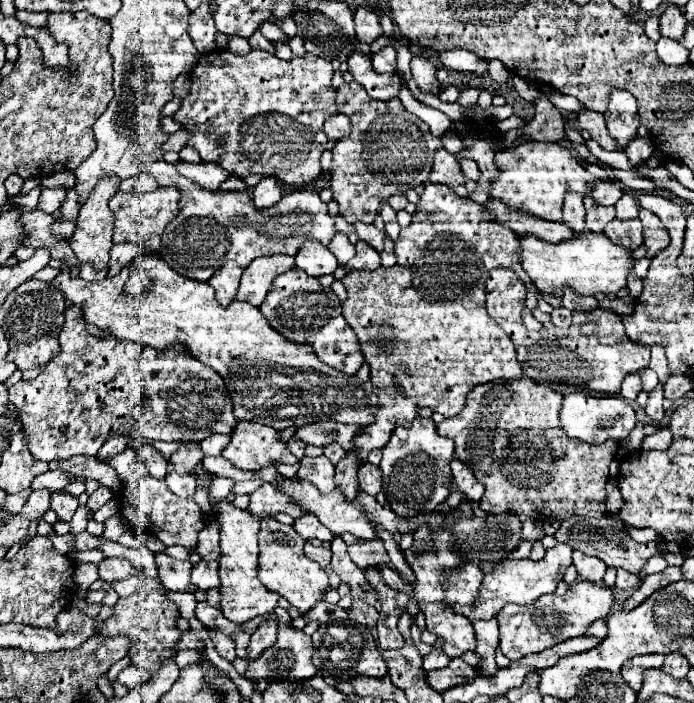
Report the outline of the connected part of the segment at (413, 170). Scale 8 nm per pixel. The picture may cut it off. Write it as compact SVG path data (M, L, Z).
M391 98L387 102L381 102L381 116L373 120L373 124L365 124L365 128L351 128L351 134L335 144L333 152L333 164L331 164L331 192L333 200L339 204L339 212L349 224L365 222L371 224L381 210L381 204L387 202L391 194L405 194L411 188L423 184L431 172L433 154L435 150L443 148L441 138L431 136L425 122L421 122L417 116L409 114L399 98Z

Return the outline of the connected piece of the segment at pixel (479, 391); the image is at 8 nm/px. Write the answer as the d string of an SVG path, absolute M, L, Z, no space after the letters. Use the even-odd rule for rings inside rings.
M531 378L521 380L495 380L493 384L481 384L467 396L467 404L461 414L445 418L437 424L437 434L455 442L455 458L469 464L477 480L485 484L485 494L479 502L487 514L515 512L519 520L547 520L547 518L571 518L591 516L603 518L605 510L605 484L609 478L609 464L617 456L619 444L607 440L605 444L585 444L565 436L559 428L559 408L563 396L547 384Z

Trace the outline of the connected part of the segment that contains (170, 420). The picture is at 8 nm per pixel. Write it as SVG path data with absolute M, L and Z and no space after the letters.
M69 306L65 312L65 324L59 334L61 352L41 370L35 380L17 382L9 388L9 400L17 406L19 420L29 440L29 450L35 460L63 460L75 454L97 456L99 448L111 434L129 434L133 438L183 442L201 442L203 438L219 432L231 434L237 418L233 416L233 404L225 396L227 388L223 380L217 380L211 368L201 364L189 354L173 354L171 350L157 352L147 344L117 340L115 336L97 338L85 330L81 306Z

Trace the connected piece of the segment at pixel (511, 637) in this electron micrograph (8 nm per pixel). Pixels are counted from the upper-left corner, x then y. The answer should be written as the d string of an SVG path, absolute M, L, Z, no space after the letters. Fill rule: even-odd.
M585 580L585 582L573 584L563 594L563 598L559 598L559 594L547 594L547 596L541 596L535 604L527 604L527 606L507 604L497 614L499 638L501 638L499 648L509 660L521 660L531 652L541 652L545 648L553 648L555 644L569 640L569 638L583 636L595 620L607 618L609 610L615 606L617 598L619 598L619 594L615 592L613 586L595 584L595 582Z

